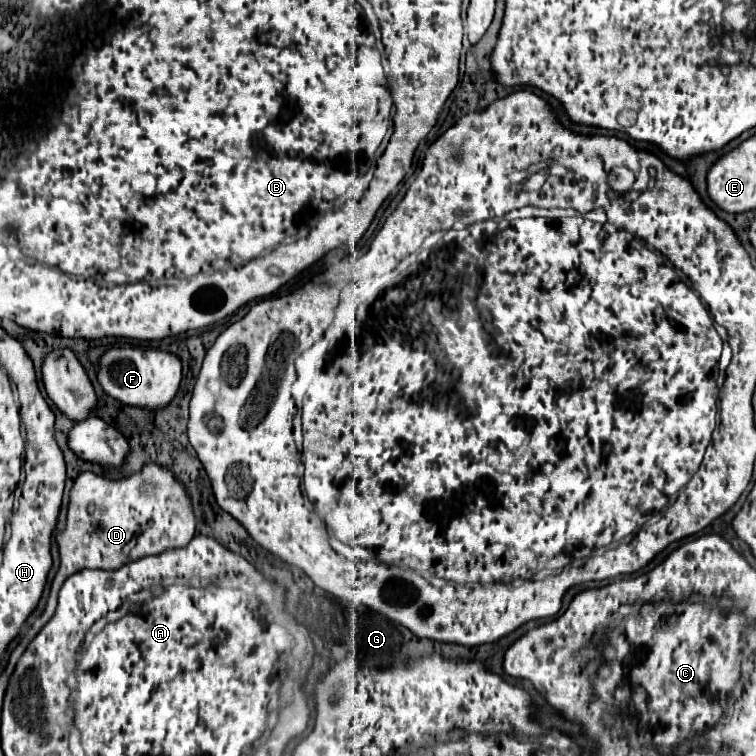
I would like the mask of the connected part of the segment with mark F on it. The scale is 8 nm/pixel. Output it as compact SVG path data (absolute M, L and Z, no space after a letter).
M112 348L100 358L98 382L116 400L128 406L160 410L172 402L182 380L180 358L160 350L140 350L140 348Z

